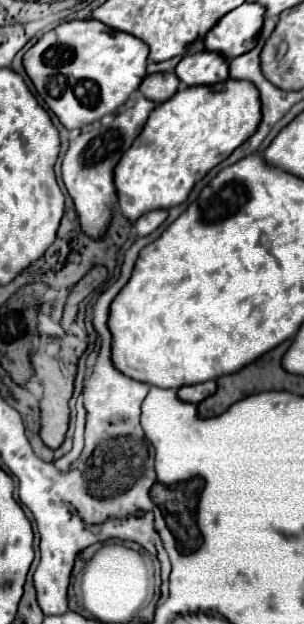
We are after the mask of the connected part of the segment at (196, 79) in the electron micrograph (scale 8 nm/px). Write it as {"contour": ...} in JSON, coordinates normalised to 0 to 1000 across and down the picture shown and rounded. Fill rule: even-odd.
{"contour":[[[645,83],[605,90],[579,106],[579,122],[612,138],[697,138],[750,128],[750,99],[711,83]]]}

